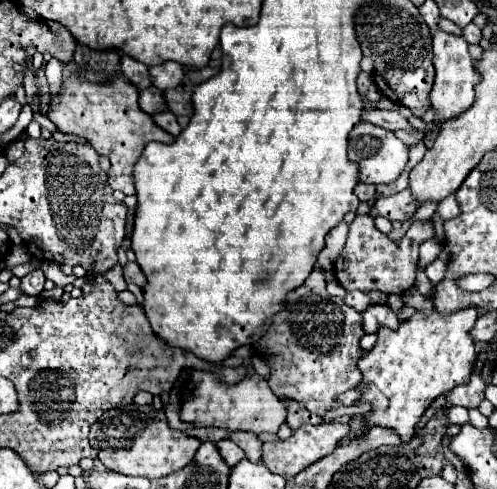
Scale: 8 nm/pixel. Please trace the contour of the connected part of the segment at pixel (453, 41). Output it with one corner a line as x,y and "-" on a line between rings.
438,32
432,38
432,52
434,52
434,68
436,68
436,80
434,88
428,96
430,108
434,110
434,122
436,128
440,128
446,120
458,118
468,106
474,102
474,86
480,82
480,74
474,70
474,60
468,54
468,42
462,36
452,36
446,32

